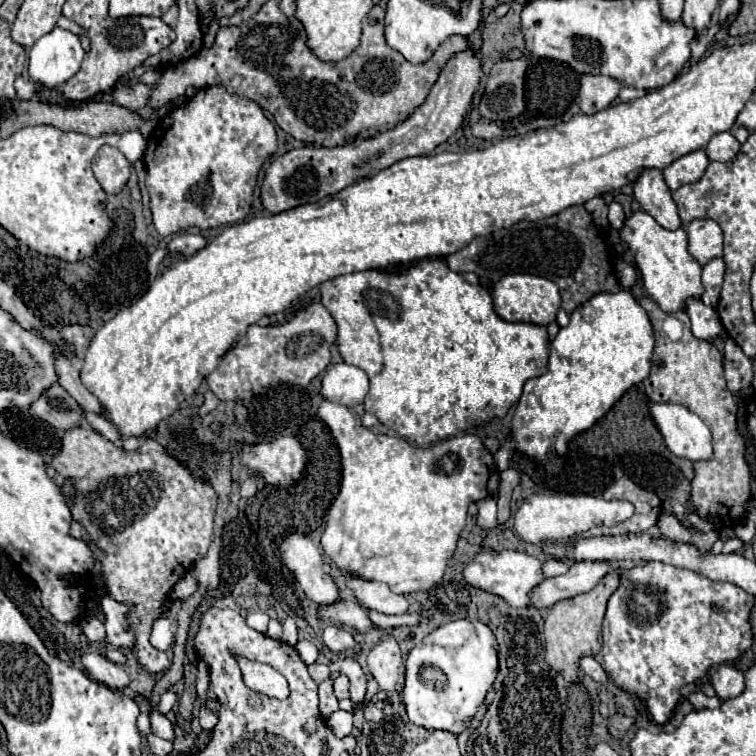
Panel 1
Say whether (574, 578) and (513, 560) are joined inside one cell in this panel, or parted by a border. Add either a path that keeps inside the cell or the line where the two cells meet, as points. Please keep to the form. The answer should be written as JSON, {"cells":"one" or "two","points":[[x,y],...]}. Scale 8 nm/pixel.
{"cells":"two","points":[[530,606],[528,592],[535,585],[539,585],[540,582],[543,582],[546,578]]}

